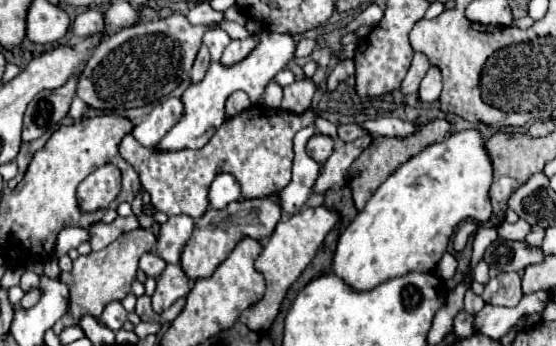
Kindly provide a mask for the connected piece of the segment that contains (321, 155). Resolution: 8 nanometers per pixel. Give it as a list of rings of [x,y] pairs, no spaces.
[[[315,133],[309,143],[307,143],[307,153],[311,155],[313,161],[317,163],[325,163],[327,157],[333,153],[333,139],[327,137],[327,135],[321,135],[321,133]]]

